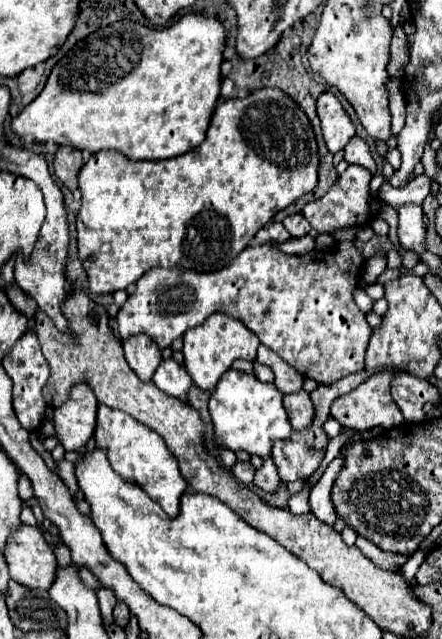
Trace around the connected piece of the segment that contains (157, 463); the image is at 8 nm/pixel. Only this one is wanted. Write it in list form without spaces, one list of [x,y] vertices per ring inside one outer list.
[[[99,403],[97,405],[97,427],[93,435],[95,435],[97,447],[107,449],[107,457],[115,473],[119,473],[123,479],[139,483],[143,491],[153,501],[157,501],[169,517],[179,515],[179,499],[183,491],[187,489],[187,483],[179,473],[179,465],[175,457],[171,455],[165,441],[157,433],[153,433],[151,429],[147,429],[145,425],[141,425],[127,413]]]

